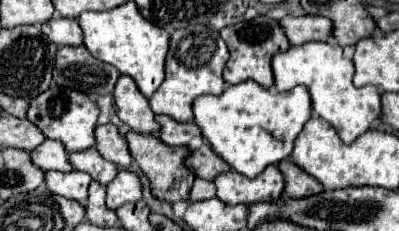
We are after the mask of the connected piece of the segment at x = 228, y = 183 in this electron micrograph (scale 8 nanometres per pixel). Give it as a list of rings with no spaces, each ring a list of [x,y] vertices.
[[[268,166],[256,178],[246,178],[238,172],[218,174],[214,180],[218,192],[216,196],[226,204],[254,204],[254,202],[274,202],[282,196],[284,182],[276,166]]]

